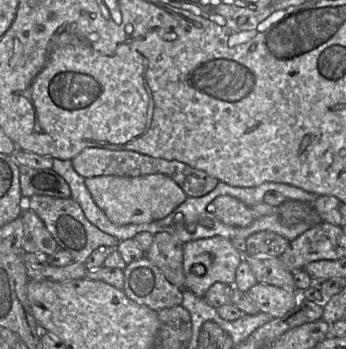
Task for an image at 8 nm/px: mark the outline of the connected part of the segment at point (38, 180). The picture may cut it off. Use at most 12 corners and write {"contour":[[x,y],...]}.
{"contour":[[21,166],[21,193],[63,199],[70,185],[53,168]]}

